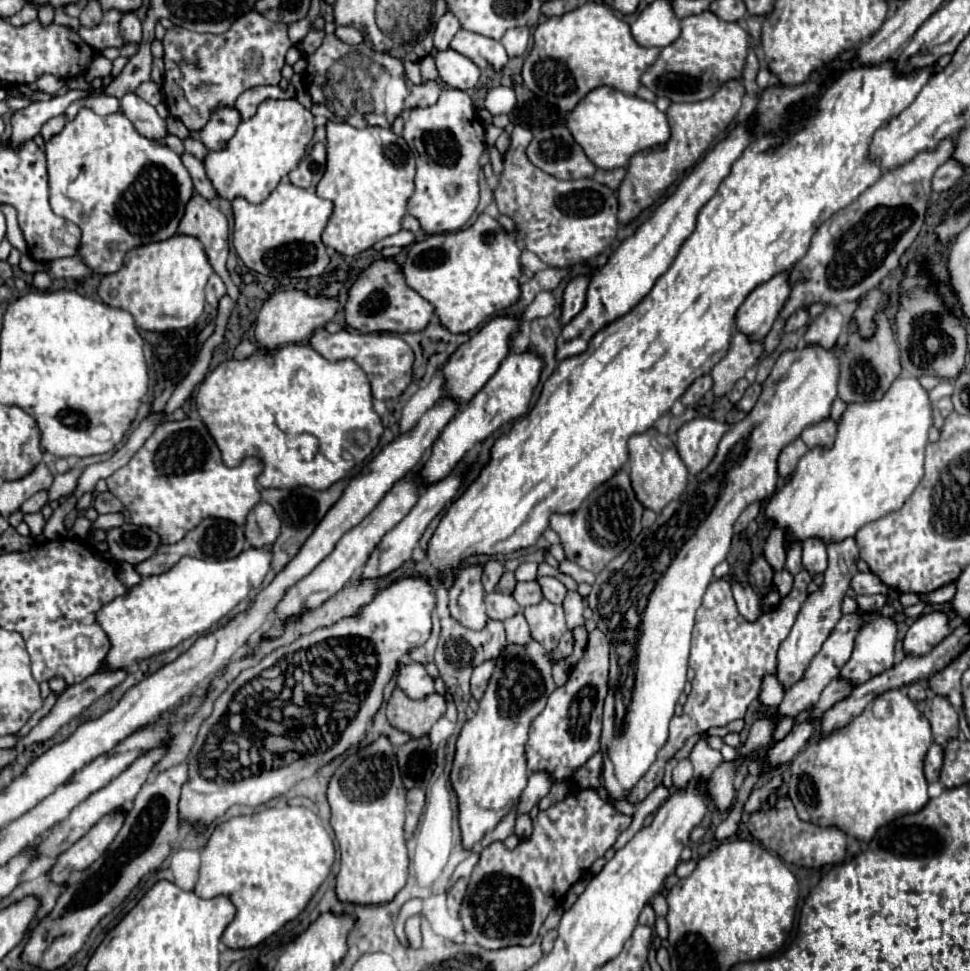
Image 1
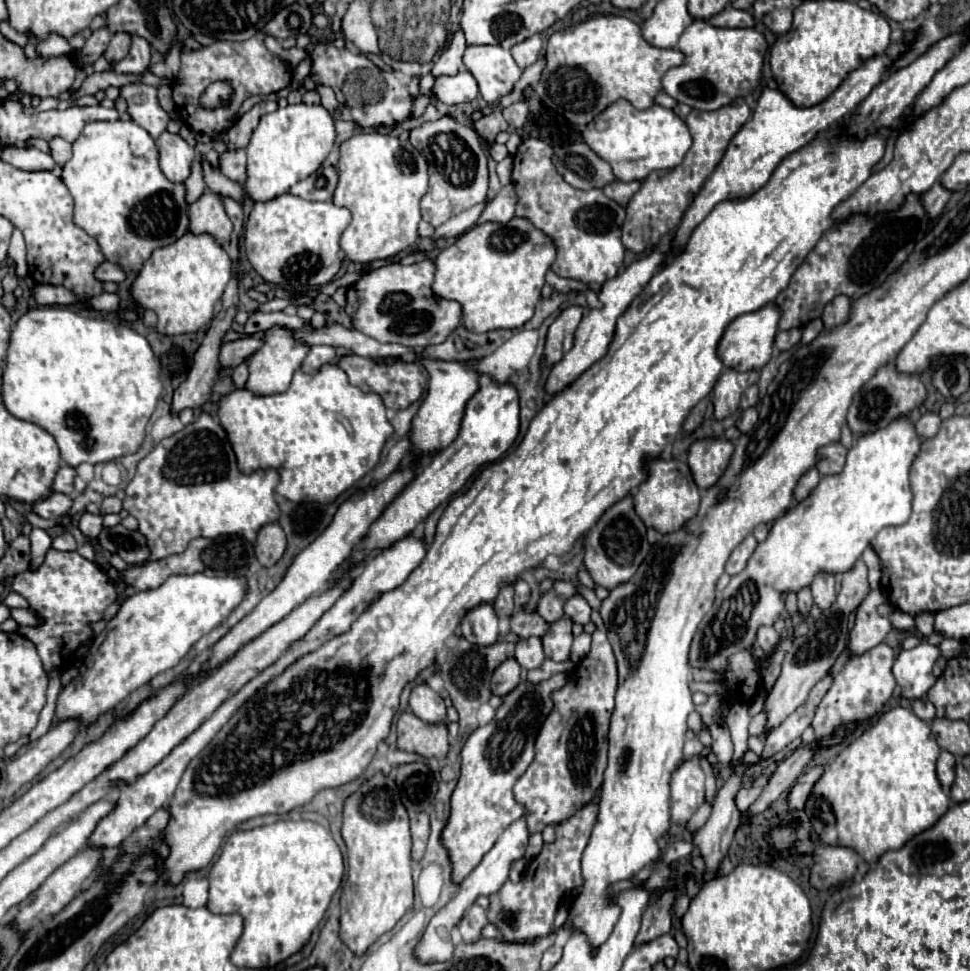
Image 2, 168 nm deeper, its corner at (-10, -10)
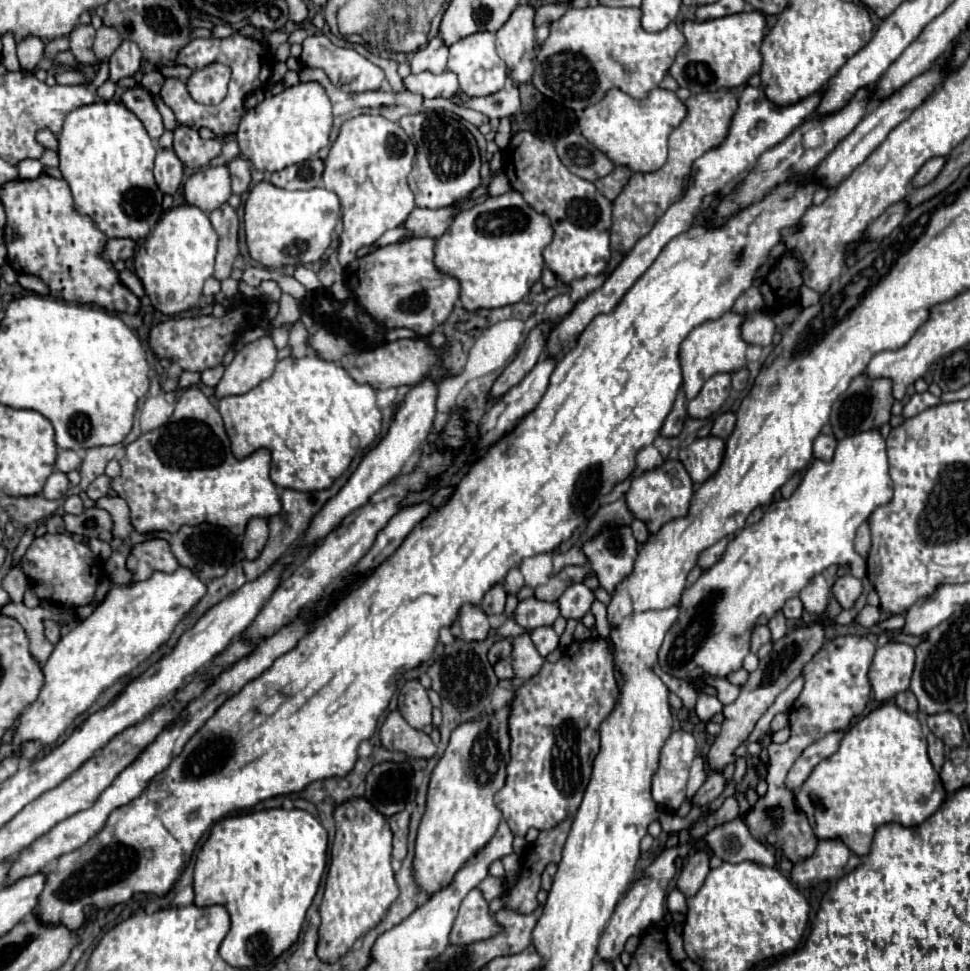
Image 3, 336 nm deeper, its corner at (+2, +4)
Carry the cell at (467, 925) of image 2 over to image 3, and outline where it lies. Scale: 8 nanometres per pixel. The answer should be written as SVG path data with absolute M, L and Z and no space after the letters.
M471 889L459 907L459 915L451 929L451 943L467 945L471 941L481 941L499 931L493 915L487 909L487 901L481 897L479 889Z

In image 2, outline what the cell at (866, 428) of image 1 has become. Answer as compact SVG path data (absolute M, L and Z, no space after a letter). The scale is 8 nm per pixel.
M899 417L889 423L885 429L863 435L855 441L855 445L847 453L845 469L837 475L823 475L813 493L793 509L789 509L783 517L779 517L769 537L757 545L751 555L747 567L731 577L729 585L721 591L719 599L713 603L711 611L703 617L697 627L695 639L691 641L689 665L691 667L707 667L709 671L723 671L727 667L727 659L735 651L743 651L757 643L757 629L761 625L773 625L781 615L781 605L789 591L799 591L809 587L817 573L845 573L849 571L861 553L869 547L871 539L889 525L903 525L911 515L911 487L909 487L909 467L919 453L921 443L915 433L915 425L907 417Z

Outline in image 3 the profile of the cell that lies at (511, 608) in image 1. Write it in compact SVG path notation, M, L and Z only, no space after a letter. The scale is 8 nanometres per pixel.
M535 597L519 601L513 615L513 619L527 631L533 631L535 627L543 627L543 625L553 625L557 617L559 617L559 607L555 603L539 601Z

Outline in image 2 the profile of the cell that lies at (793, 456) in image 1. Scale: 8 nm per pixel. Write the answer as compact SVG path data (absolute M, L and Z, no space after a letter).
M817 469L807 471L807 473L799 479L799 485L797 485L797 489L795 489L795 499L797 499L797 501L803 501L803 499L817 487L817 483L819 483L819 471L817 471Z

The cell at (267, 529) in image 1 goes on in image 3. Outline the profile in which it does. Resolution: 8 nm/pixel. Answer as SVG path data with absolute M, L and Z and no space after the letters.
M253 517L247 523L245 535L243 535L243 551L247 559L259 557L259 553L263 551L263 545L267 543L267 535L269 535L269 527L263 517Z

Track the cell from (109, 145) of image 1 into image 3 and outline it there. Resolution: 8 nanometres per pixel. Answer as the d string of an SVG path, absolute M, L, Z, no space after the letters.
M97 101L71 111L63 123L59 139L59 169L73 193L73 207L81 215L93 219L95 227L109 239L141 241L163 215L163 191L157 187L151 173L155 147L141 121L117 101Z

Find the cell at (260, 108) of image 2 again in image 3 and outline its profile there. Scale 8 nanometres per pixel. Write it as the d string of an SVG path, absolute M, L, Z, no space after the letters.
M177 125L173 147L187 167L205 167L213 157L221 155L223 145L229 141L237 141L237 135L231 133L225 137L213 137L205 141L193 128Z

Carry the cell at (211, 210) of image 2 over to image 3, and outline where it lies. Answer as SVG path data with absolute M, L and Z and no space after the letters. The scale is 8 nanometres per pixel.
M205 167L193 173L183 185L183 199L205 213L219 209L231 195L231 179L227 167Z

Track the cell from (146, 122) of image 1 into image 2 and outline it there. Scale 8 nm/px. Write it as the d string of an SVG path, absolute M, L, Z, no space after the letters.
M163 133L157 141L161 171L171 183L185 183L191 175L191 165L195 161L195 151L179 135Z

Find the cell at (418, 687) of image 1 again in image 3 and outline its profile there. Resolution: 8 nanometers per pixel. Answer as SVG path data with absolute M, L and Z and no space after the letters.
M407 681L399 691L399 711L407 719L407 723L419 731L431 733L431 711L433 705L429 701L427 689L417 681Z

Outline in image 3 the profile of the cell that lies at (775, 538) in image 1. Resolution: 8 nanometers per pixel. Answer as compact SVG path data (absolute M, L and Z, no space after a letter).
M777 611L775 617L769 621L769 629L771 629L771 637L773 637L773 641L777 641L779 637L785 635L785 631L787 631L787 623L785 623L785 615L783 615L781 611Z

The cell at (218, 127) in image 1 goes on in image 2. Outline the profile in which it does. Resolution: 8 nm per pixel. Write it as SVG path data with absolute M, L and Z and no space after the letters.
M223 151L219 159L219 171L229 177L231 181L243 185L247 179L247 165L245 165L245 151Z

